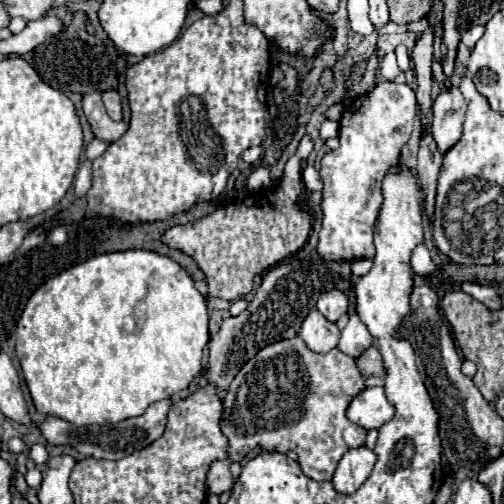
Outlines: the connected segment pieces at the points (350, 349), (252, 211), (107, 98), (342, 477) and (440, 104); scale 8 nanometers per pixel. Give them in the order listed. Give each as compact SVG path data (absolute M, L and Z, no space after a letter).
M354 313L340 335L338 349L348 357L358 357L364 349L372 347L372 341L374 337L368 333L368 329L362 325L362 321Z
M306 135L300 141L298 151L288 159L284 177L276 191L266 189L264 195L244 199L234 205L218 207L210 215L188 223L174 225L162 235L162 243L190 255L200 271L206 275L208 295L228 301L236 301L252 291L254 275L278 265L282 259L292 257L302 249L312 231L312 213L300 205L302 163L312 151L312 139Z
M104 91L104 107L114 121L122 121L122 103L118 91Z
M366 445L344 453L344 457L340 459L340 465L334 473L334 479L332 479L334 489L340 493L354 493L372 473L376 459L378 459L376 453L372 449L368 449Z
M448 87L446 91L442 91L436 97L432 111L434 111L432 135L434 135L434 141L438 143L438 149L444 153L460 139L460 133L462 133L466 101L460 89Z

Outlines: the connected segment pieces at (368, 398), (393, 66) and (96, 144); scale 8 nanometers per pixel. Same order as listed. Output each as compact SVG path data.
M372 387L360 391L348 403L346 417L368 431L368 429L380 429L386 421L390 421L394 417L394 409L386 401L384 389Z
M394 52L388 53L388 55L382 59L382 63L380 63L380 73L382 73L382 77L388 79L388 81L394 81L394 79L398 77L400 69L398 69Z
M92 139L90 145L86 147L86 157L88 157L90 161L94 161L96 157L100 157L100 155L106 151L106 147L108 147L106 141L102 141L102 139Z

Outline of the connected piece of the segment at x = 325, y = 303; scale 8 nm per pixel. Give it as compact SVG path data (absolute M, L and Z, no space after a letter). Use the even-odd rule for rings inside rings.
M328 291L318 301L318 311L332 323L336 323L348 311L348 297L340 291Z

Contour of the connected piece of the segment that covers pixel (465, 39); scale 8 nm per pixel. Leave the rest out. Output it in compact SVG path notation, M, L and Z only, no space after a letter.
M476 25L476 27L468 29L468 31L462 35L462 43L464 43L468 49L472 49L472 47L476 45L476 41L482 37L482 33L484 33L484 27L482 27L482 25Z

